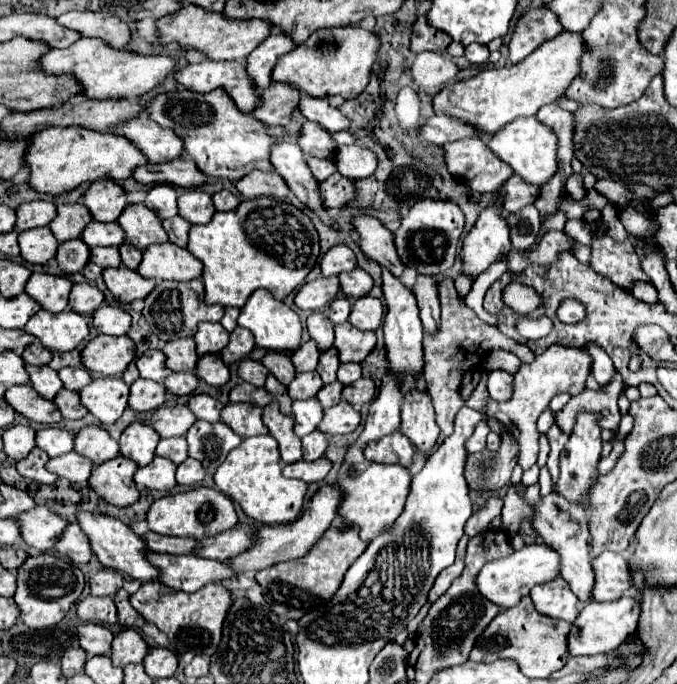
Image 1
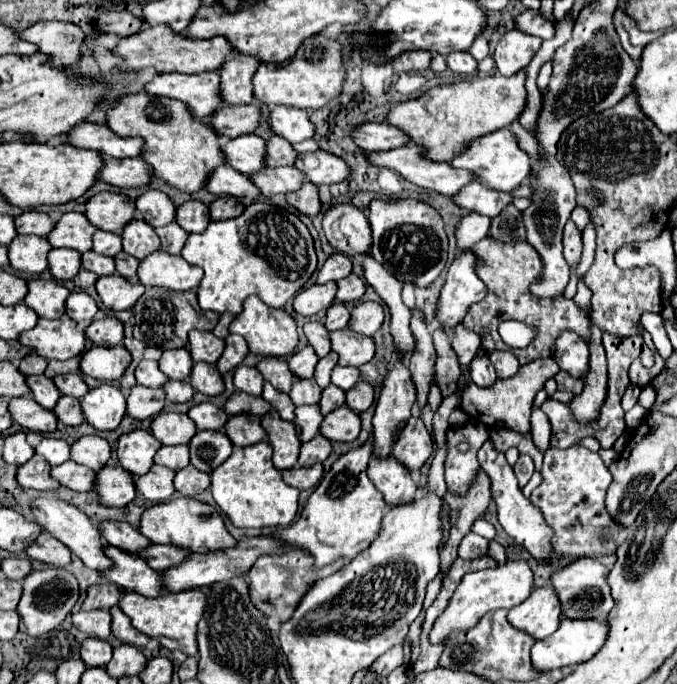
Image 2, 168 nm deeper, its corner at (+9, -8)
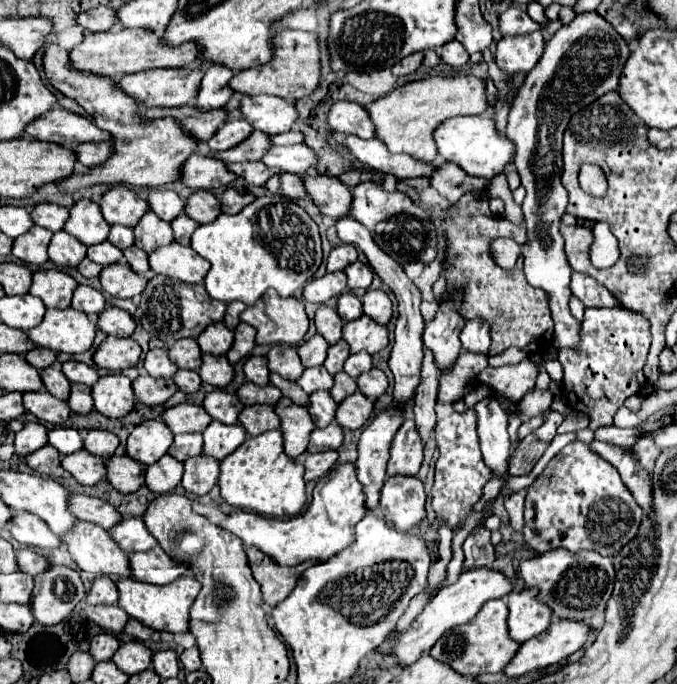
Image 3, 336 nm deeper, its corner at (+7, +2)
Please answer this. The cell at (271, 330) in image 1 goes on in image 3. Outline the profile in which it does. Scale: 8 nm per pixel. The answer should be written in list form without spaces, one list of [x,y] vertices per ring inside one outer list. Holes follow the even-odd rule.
[[[268,290],[254,306],[240,316],[242,322],[256,328],[256,344],[300,344],[308,332],[308,314],[296,298],[282,298]]]

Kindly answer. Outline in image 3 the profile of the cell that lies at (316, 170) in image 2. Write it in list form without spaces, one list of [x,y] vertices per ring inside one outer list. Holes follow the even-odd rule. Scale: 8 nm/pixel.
[[[306,144],[270,146],[270,152],[266,152],[266,156],[260,162],[264,162],[270,168],[302,176],[310,166],[316,164],[316,156]]]

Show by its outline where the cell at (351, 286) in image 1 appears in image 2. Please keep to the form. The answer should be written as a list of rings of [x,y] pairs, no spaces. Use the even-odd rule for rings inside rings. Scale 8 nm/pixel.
[[[350,274],[342,280],[338,280],[336,284],[338,284],[338,294],[336,294],[338,302],[350,304],[350,302],[358,302],[364,296],[364,288],[366,288],[364,280],[358,278],[356,274]]]

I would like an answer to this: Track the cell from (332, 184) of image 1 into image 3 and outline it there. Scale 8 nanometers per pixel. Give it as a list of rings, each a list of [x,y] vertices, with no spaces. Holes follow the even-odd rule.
[[[280,172],[278,176],[272,176],[272,178],[266,182],[266,188],[268,188],[270,192],[282,194],[282,196],[292,198],[292,200],[306,196],[306,190],[304,190],[304,184],[302,184],[300,176],[288,174],[288,172]]]

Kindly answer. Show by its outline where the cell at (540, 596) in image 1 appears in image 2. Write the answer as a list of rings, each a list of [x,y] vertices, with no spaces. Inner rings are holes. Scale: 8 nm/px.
[[[552,588],[546,592],[532,592],[520,606],[514,606],[508,612],[512,626],[532,634],[536,640],[542,640],[556,632],[560,624],[560,598]]]

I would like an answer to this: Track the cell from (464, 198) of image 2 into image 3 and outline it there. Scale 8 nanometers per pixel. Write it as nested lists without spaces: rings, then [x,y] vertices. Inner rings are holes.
[[[440,162],[434,166],[434,172],[430,174],[430,184],[444,198],[448,198],[450,204],[458,202],[460,196],[466,192],[488,188],[488,180],[468,176],[466,172],[462,172],[462,168],[458,168],[456,164],[450,164],[450,162]]]

